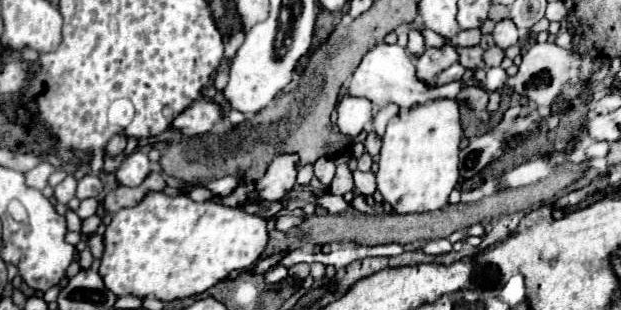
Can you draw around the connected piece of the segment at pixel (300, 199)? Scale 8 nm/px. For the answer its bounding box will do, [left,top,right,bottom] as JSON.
[279,189,313,211]

